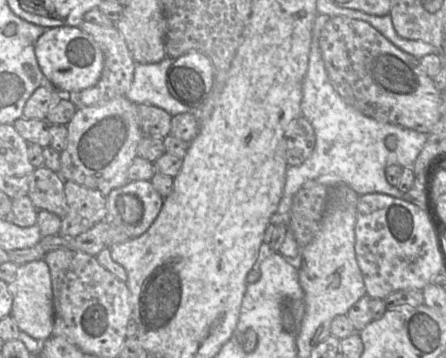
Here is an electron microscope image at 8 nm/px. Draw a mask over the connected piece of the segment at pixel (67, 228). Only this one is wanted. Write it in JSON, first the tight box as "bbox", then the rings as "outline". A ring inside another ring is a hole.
{"bbox":[61,181,107,238],"outline":[[[65,181],[64,193],[68,212],[62,219],[61,236],[75,238],[107,219],[107,196],[100,191]]]}

